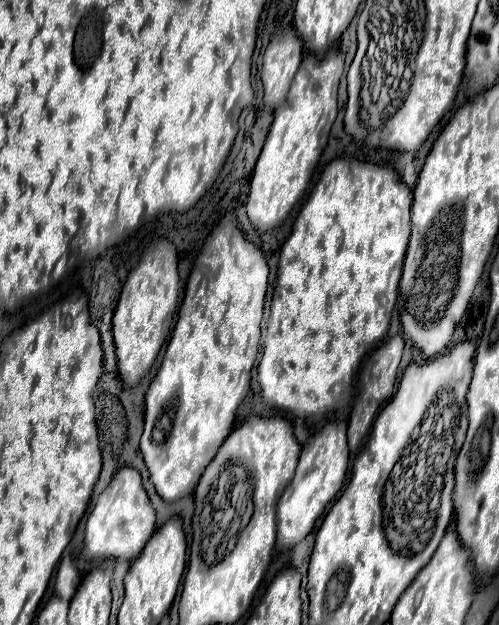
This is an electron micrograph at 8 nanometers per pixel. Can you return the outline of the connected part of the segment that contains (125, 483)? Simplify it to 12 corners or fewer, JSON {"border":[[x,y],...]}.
{"border":[[121,468],[87,518],[85,560],[133,562],[155,532],[135,468]]}

